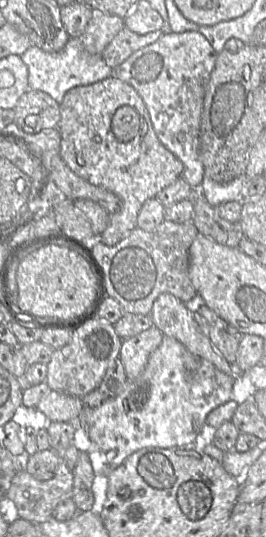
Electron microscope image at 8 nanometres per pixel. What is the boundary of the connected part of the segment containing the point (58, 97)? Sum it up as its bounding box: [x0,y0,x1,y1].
[20,38,113,104]

